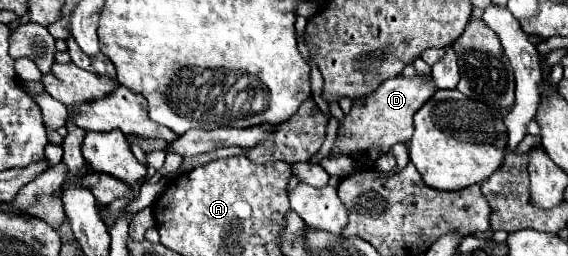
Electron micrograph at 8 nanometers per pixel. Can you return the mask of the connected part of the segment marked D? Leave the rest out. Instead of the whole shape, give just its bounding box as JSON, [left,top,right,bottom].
[331,74,433,156]

